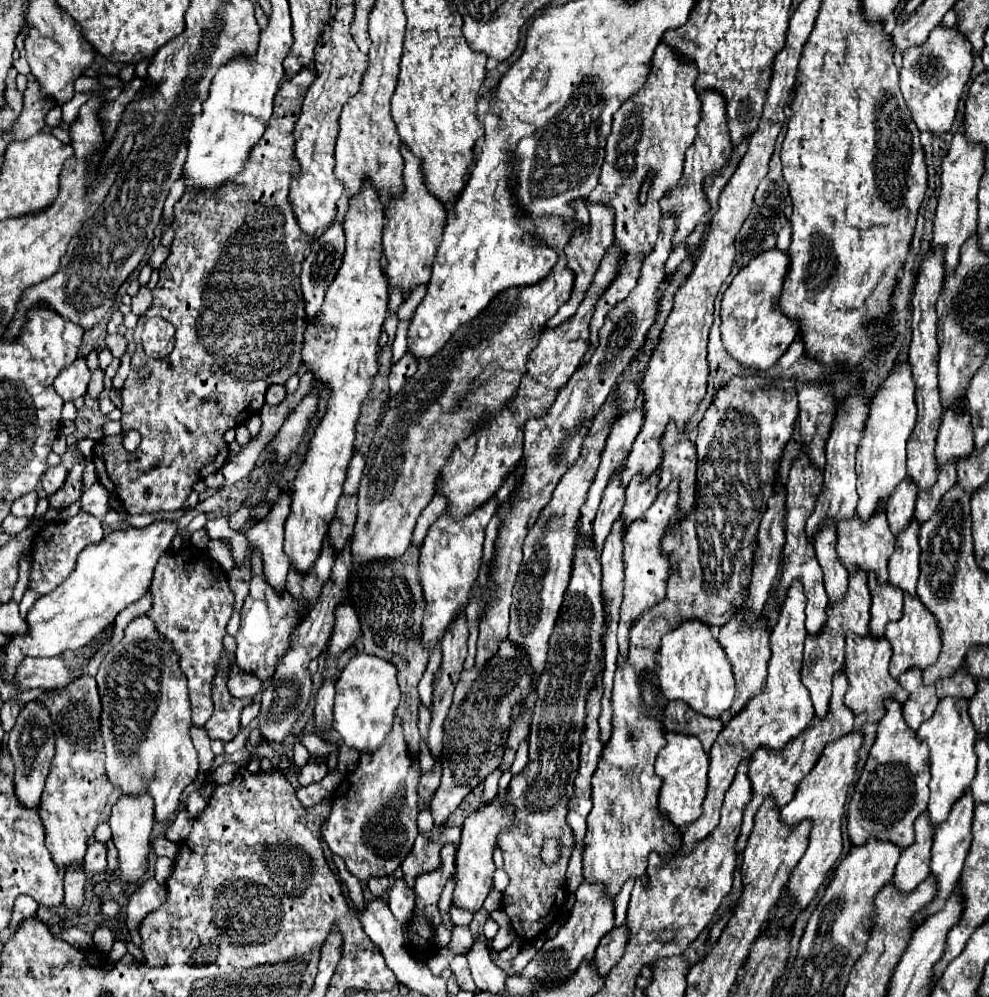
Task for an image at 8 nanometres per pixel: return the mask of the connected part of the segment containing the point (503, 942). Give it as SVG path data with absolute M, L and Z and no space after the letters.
M500 928L497 935L491 941L491 947L494 951L500 952L507 948L516 938L515 933L509 928Z

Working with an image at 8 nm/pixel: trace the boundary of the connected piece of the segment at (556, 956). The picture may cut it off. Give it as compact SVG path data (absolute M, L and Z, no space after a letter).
M585 879L581 881L581 885L575 891L575 907L571 911L569 921L565 923L565 927L559 929L559 933L551 939L545 941L545 945L539 949L537 957L525 967L525 971L521 975L525 977L539 977L543 981L561 981L561 973L573 973L583 959L593 959L595 949L601 941L601 937L613 929L615 925L615 911L613 911L613 901L607 899L605 889L599 883L585 883Z

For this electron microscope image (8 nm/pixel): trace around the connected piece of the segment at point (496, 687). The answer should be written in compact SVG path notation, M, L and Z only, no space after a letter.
M503 639L497 653L483 667L473 667L471 671L461 673L453 705L443 723L443 777L431 799L435 825L443 825L473 787L485 781L485 777L501 765L513 703L521 703L521 699L531 695L529 683L533 683L529 659L525 659L525 651L515 647L515 643L509 643L509 639Z

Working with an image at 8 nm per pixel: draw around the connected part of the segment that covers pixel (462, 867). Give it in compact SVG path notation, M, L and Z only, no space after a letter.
M499 793L491 803L483 805L475 813L465 817L465 823L461 827L461 843L457 849L457 869L455 869L455 891L453 891L453 903L457 907L479 911L483 901L487 899L489 891L493 889L493 851L497 847L497 835L507 831L513 823L513 807L505 801L505 795Z

